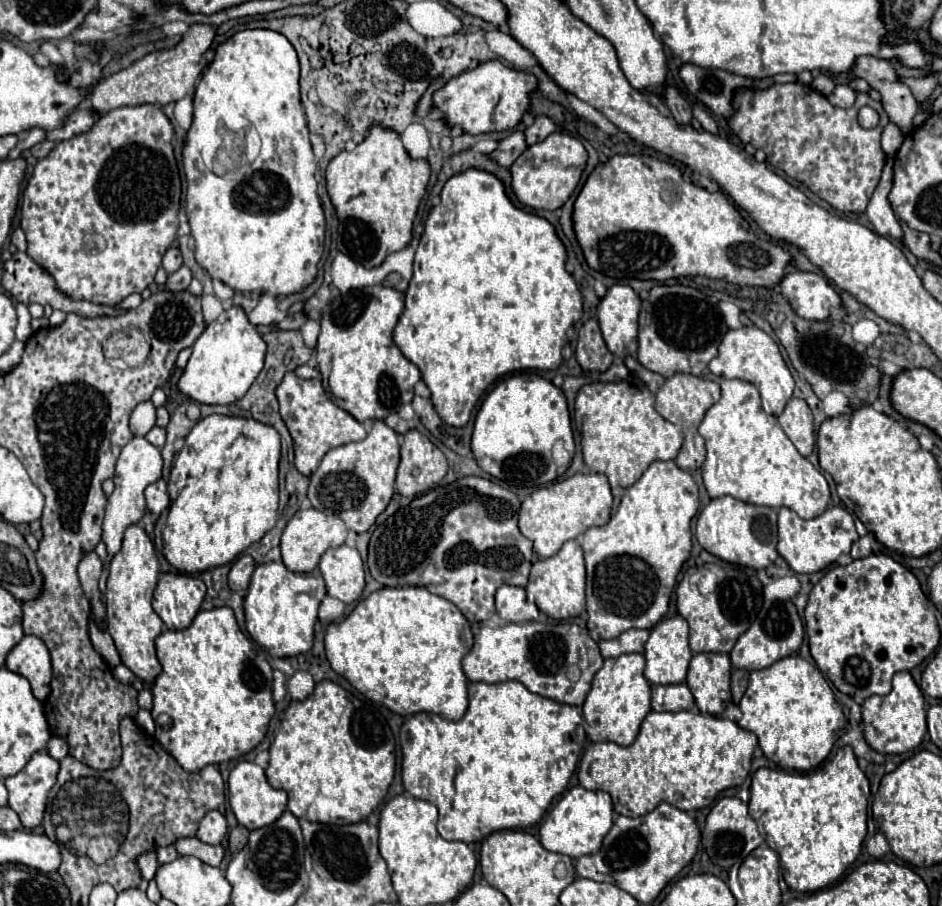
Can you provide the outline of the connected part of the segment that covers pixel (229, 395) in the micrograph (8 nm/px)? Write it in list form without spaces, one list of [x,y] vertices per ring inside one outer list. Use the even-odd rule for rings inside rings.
[[[230,307],[216,321],[212,321],[204,333],[192,345],[190,361],[178,381],[178,389],[190,399],[208,405],[234,403],[250,389],[254,379],[264,367],[266,341],[258,333],[256,325],[248,321],[242,307]]]

